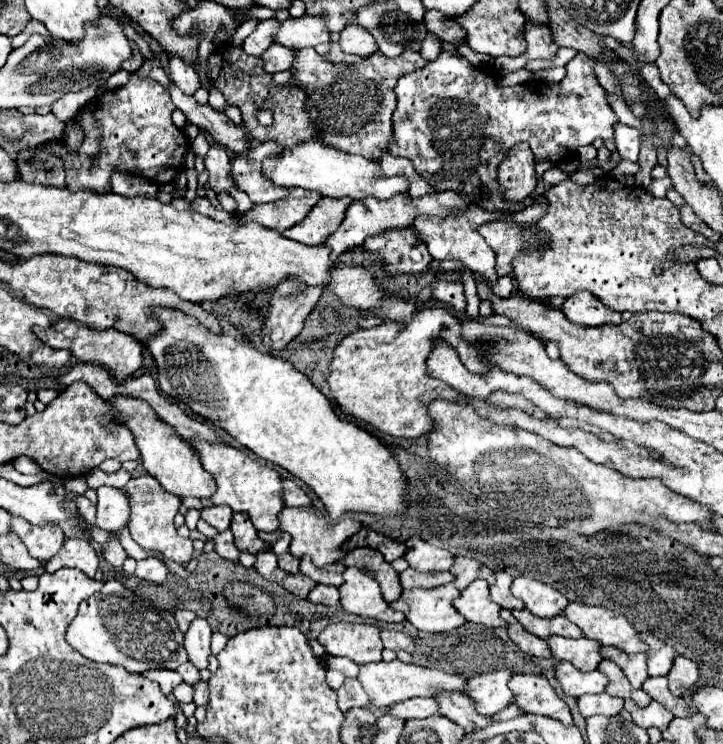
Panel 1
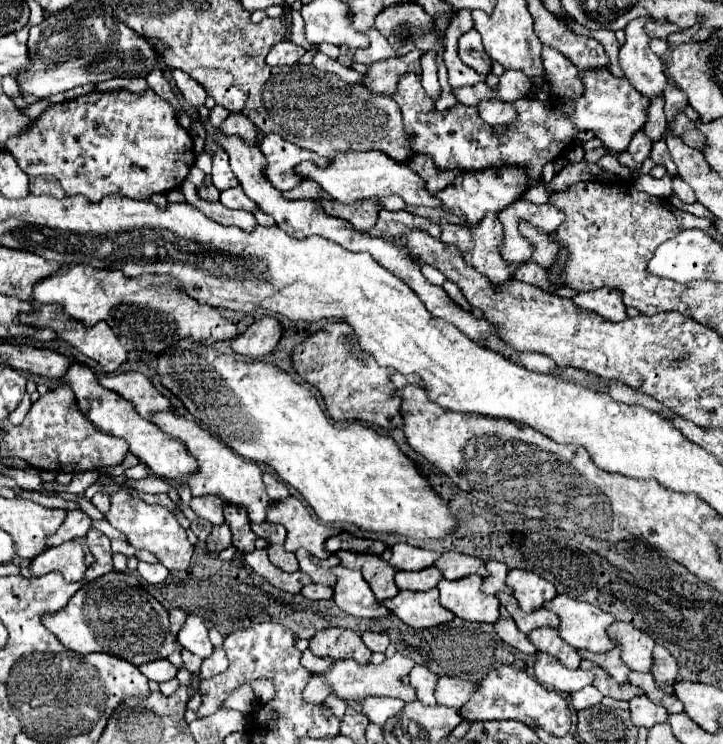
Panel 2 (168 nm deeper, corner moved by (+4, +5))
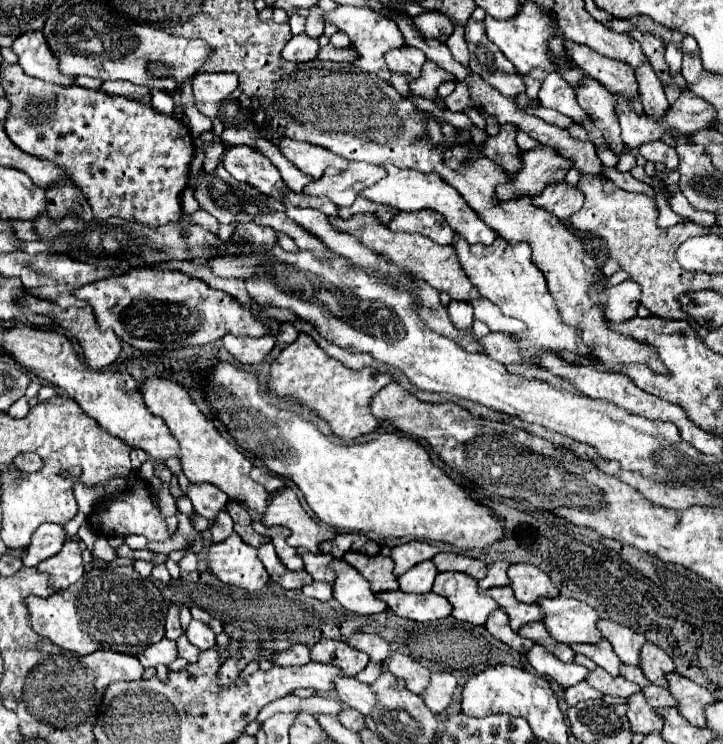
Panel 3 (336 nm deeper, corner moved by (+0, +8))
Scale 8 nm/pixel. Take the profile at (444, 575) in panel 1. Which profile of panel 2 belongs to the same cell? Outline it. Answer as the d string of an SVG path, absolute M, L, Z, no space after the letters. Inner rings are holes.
M436 566L424 568L420 572L404 572L400 570L396 574L396 586L398 590L428 590L434 588L442 580L442 574Z

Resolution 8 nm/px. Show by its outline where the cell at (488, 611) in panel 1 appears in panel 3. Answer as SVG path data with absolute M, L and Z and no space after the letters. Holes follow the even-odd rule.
M438 573L432 591L450 601L452 617L472 625L484 625L488 613L496 609L496 601L482 595L478 583L464 573Z

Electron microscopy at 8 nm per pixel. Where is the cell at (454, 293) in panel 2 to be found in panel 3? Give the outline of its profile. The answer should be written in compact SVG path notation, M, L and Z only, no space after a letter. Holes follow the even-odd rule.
M450 301L448 305L448 317L456 329L472 329L474 315L472 315L472 305L470 303L456 303Z

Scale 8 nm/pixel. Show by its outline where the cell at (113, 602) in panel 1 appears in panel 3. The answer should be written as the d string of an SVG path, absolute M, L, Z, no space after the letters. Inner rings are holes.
M134 567L86 571L82 581L56 591L46 599L34 595L26 597L26 607L30 613L30 625L40 637L78 655L88 655L98 649L140 655L144 647L164 639L168 613L160 589L150 579L142 579Z

